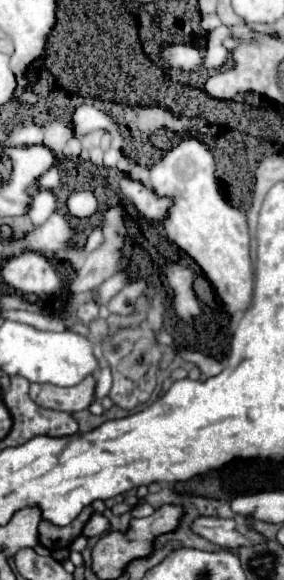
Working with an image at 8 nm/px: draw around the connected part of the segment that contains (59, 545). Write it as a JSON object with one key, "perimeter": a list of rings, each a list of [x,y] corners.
{"perimeter":[[[84,507],[82,513],[66,527],[58,527],[58,525],[52,525],[50,521],[42,521],[40,523],[40,543],[50,551],[70,547],[70,543],[82,533],[82,529],[92,513],[94,513],[92,507]]]}

